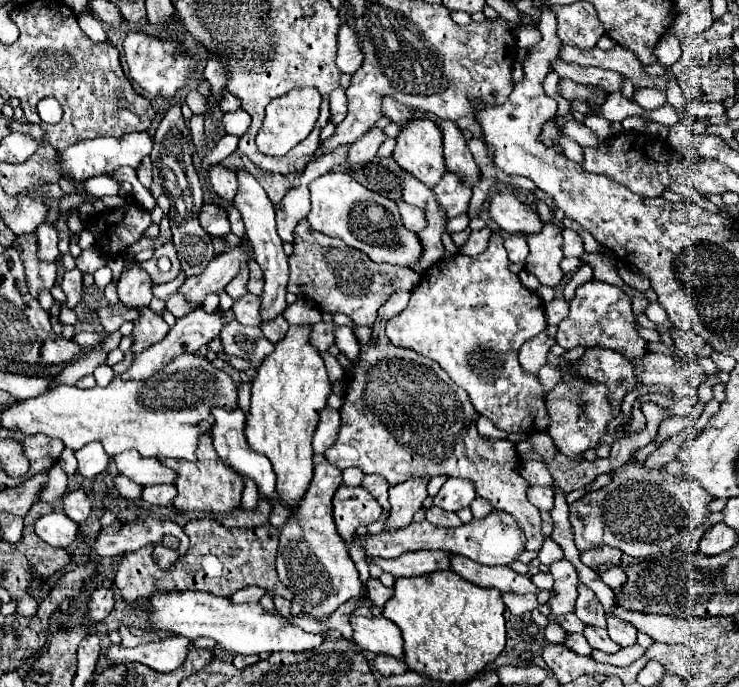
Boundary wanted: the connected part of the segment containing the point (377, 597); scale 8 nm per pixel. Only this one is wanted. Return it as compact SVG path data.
M369 578L367 580L367 596L381 608L391 598L391 588L383 586L379 578Z

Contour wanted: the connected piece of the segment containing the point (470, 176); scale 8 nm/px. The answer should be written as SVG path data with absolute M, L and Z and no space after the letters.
M449 120L441 122L439 126L443 130L447 170L451 170L457 178L461 178L465 186L475 188L479 184L479 180L481 180L481 170L477 168L461 130Z

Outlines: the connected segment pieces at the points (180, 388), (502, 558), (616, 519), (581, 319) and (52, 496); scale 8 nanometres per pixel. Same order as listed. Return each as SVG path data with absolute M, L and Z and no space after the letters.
M181 354L175 358L165 370L155 374L147 382L135 380L121 380L115 378L109 386L101 388L95 386L91 390L81 390L77 386L57 386L51 392L45 392L37 398L19 400L13 406L5 408L1 416L1 426L9 430L21 430L25 434L43 432L51 438L63 440L63 444L71 450L79 450L89 442L101 442L109 456L117 456L125 450L137 450L141 456L169 456L169 458L183 458L195 460L197 440L201 434L211 434L213 430L213 416L211 410L221 406L225 410L235 410L237 406L239 384L225 372L213 366L213 362L199 354Z
M493 510L485 518L473 518L471 522L461 524L457 528L439 528L423 520L405 528L383 530L379 534L365 534L361 538L353 534L353 544L357 542L361 542L361 548L365 550L367 558L397 558L405 552L415 550L449 550L485 566L509 566L525 550L523 530L519 528L519 524L515 524L515 518L511 514L505 514L503 510Z
M629 460L617 468L605 488L589 492L569 504L569 522L577 550L613 546L633 558L645 558L681 544L683 538L711 514L711 500L713 498L697 482L687 482L683 476L669 476L659 470L647 470L643 464L631 464Z
M589 280L575 290L571 310L567 318L559 322L557 344L569 350L575 346L601 346L625 352L627 358L635 358L645 352L645 340L635 330L635 314L631 310L629 296L621 288L601 280Z
M51 466L47 472L47 482L41 486L39 500L53 504L55 500L63 498L67 492L67 474L61 470L61 466Z

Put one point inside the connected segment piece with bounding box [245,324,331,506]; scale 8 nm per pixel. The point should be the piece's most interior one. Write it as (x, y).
(292, 386)

